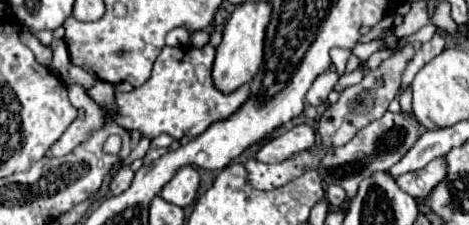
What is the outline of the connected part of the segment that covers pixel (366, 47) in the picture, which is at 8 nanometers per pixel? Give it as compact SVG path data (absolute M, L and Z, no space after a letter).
M382 34L382 36L377 39L370 40L370 42L360 42L360 44L354 46L352 52L354 52L360 60L366 60L366 58L369 58L374 51L378 50L379 47L384 44L384 36L386 36L386 34Z

